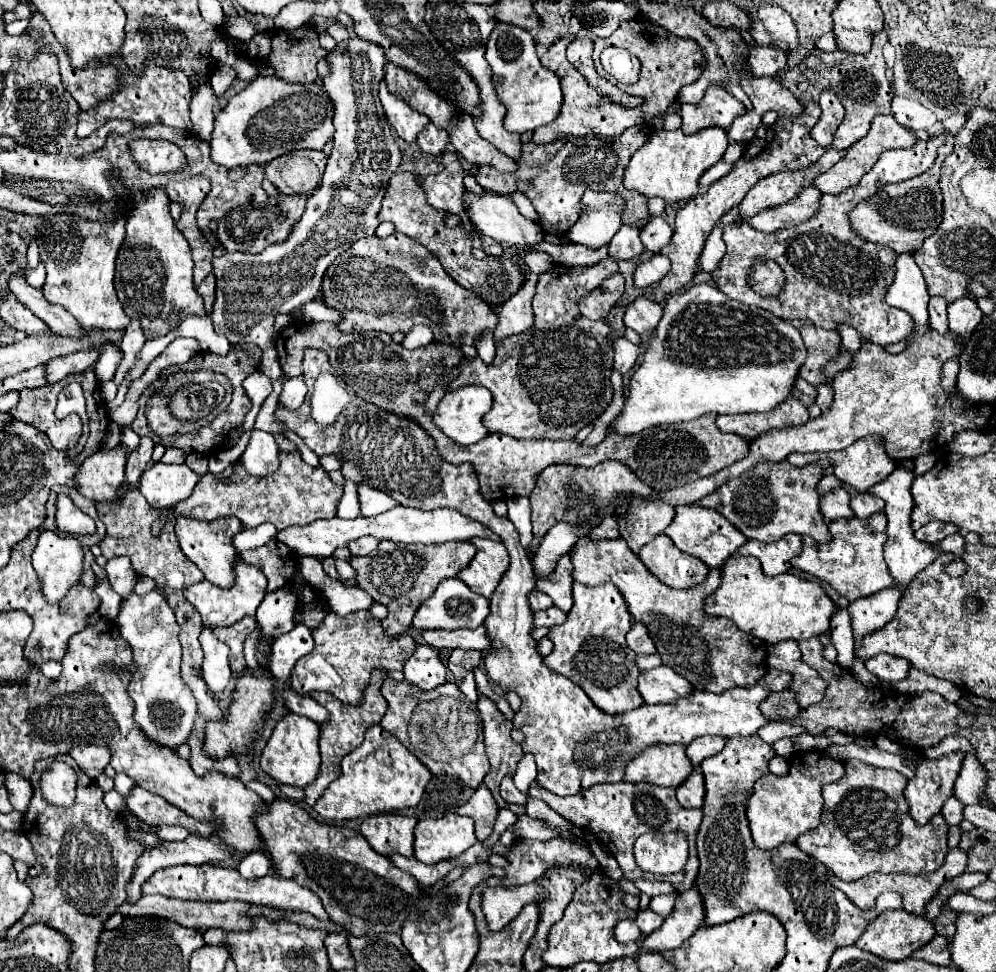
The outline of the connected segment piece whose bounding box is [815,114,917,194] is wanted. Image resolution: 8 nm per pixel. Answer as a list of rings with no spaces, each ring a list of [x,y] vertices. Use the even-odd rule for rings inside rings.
[[[889,114],[889,116],[875,116],[873,122],[871,122],[869,134],[867,134],[865,138],[861,138],[857,144],[853,144],[853,146],[847,150],[847,154],[843,156],[843,160],[839,160],[833,168],[829,168],[827,172],[819,174],[819,176],[815,178],[815,186],[817,186],[821,192],[841,194],[845,188],[857,186],[857,184],[861,182],[861,176],[865,176],[865,174],[873,168],[873,164],[877,162],[877,158],[879,158],[885,150],[911,148],[915,142],[917,142],[917,136],[915,136],[909,128],[897,124],[897,120],[895,120],[891,114]]]

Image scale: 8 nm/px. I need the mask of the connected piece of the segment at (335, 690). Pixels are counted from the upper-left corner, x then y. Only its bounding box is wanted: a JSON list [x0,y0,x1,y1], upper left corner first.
[291,612,415,704]

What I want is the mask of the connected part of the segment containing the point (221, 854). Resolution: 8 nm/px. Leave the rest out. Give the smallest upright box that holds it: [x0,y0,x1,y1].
[125,834,231,902]

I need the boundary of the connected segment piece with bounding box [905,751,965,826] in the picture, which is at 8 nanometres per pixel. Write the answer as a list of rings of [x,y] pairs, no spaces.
[[[959,751],[951,752],[947,756],[929,760],[925,758],[917,768],[915,768],[915,776],[909,778],[907,786],[905,786],[905,800],[909,804],[909,814],[917,824],[927,824],[931,820],[931,816],[941,812],[943,802],[953,794],[954,783],[959,775],[964,760],[963,753]]]

